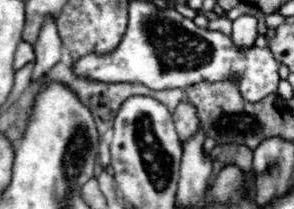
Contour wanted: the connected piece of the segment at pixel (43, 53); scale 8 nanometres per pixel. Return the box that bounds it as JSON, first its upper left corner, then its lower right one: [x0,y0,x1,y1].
[33,20,61,82]

